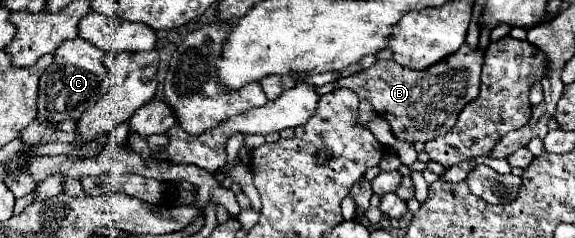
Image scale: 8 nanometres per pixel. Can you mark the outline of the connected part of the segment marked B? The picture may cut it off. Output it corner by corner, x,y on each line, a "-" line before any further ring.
465,43
459,51
423,71
401,67
393,59
377,61
365,71
339,79
337,87
347,87
355,91
359,99
373,103
375,111
391,125
391,131
397,137
403,137
401,131
423,131
423,143
427,143
449,133
449,129
457,123
461,109
479,95
483,59
485,51
481,47
471,49

